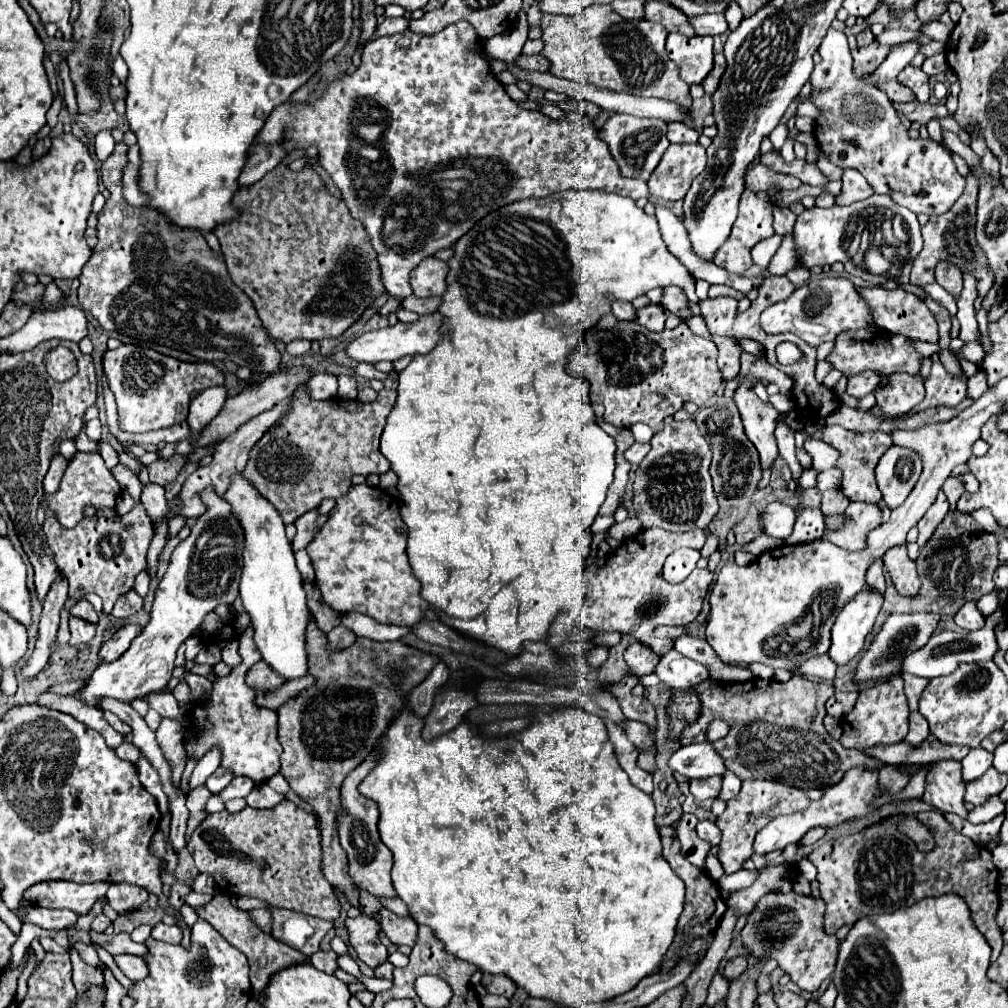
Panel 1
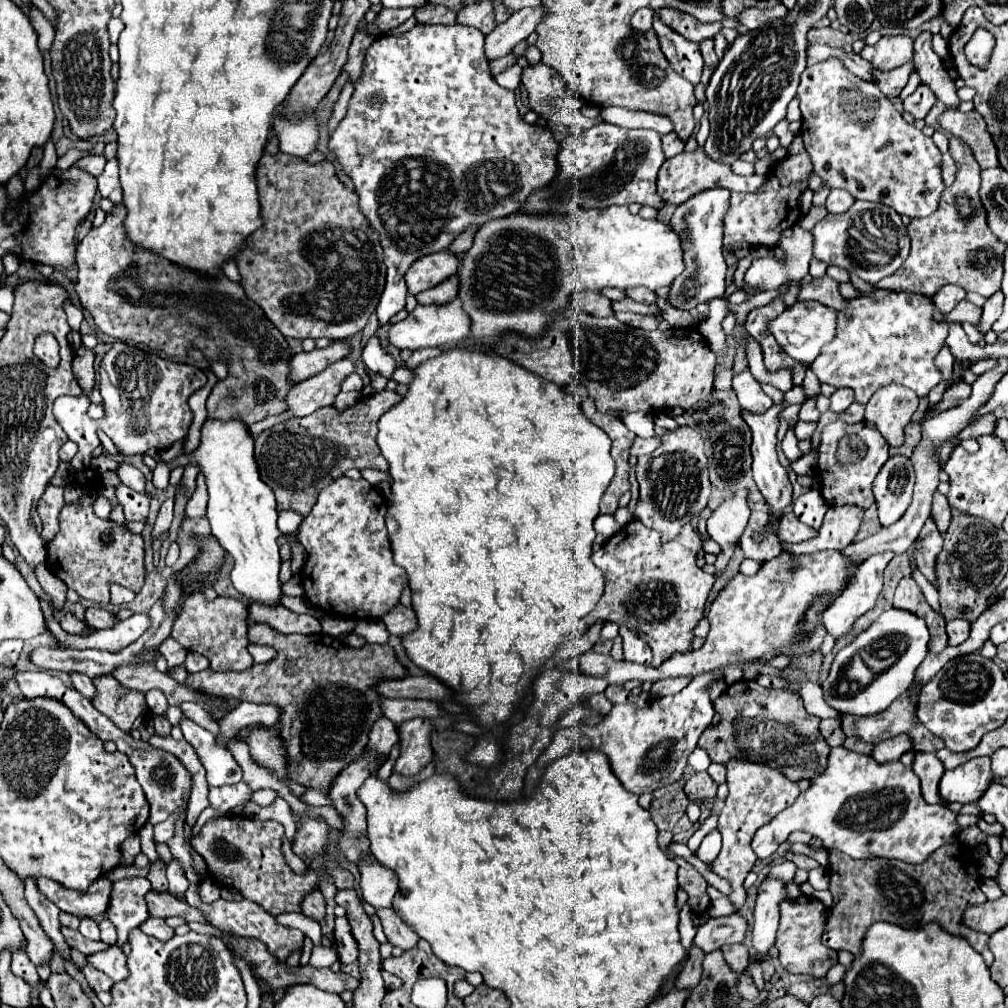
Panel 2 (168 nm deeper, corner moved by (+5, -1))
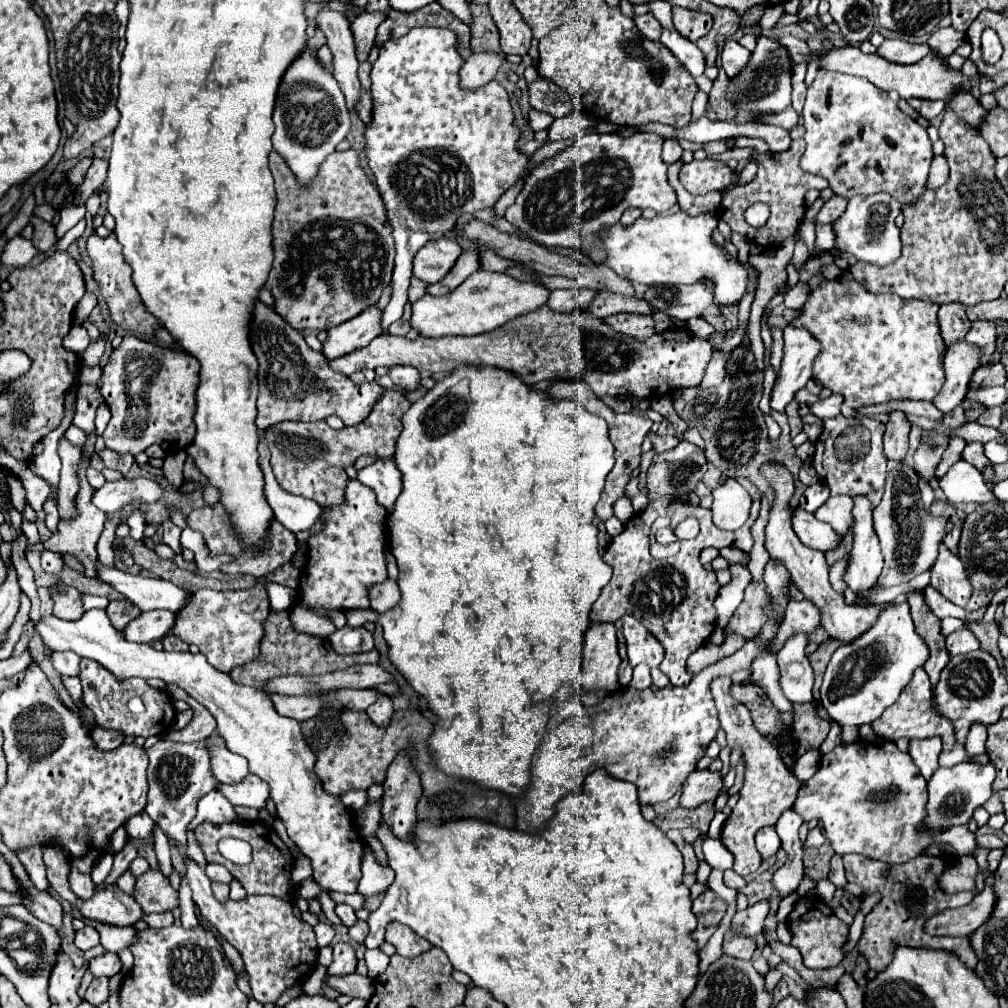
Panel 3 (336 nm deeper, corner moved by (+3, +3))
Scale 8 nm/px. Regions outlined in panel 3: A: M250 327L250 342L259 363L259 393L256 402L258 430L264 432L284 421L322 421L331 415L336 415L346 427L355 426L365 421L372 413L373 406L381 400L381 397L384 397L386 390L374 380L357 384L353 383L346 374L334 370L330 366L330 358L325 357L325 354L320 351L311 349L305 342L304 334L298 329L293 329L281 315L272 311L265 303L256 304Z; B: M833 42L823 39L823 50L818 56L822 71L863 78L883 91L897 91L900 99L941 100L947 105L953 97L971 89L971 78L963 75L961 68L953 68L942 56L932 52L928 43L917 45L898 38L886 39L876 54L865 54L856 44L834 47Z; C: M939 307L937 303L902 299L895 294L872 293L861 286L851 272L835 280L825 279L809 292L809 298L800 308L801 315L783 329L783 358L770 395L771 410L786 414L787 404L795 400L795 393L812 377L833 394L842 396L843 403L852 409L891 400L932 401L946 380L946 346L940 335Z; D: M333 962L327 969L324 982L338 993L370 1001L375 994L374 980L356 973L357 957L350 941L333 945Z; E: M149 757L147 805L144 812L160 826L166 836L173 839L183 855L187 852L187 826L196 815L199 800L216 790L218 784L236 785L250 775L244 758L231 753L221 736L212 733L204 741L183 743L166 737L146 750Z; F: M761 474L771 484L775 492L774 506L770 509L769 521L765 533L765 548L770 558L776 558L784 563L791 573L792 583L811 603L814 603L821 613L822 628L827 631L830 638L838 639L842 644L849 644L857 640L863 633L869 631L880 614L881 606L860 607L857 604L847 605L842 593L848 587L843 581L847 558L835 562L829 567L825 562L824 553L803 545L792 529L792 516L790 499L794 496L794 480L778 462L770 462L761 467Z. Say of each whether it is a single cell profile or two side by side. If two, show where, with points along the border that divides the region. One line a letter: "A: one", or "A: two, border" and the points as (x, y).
A: one
B: two, border (931, 53), (913, 64), (893, 62), (879, 54), (875, 54)
C: two, border (788, 324), (809, 331), (819, 345), (817, 353), (812, 360), (812, 376)
D: two, border (355, 973), (347, 975), (327, 974)
E: two, border (206, 740), (211, 770), (218, 783)
F: two, border (830, 567), (828, 580), (841, 593)

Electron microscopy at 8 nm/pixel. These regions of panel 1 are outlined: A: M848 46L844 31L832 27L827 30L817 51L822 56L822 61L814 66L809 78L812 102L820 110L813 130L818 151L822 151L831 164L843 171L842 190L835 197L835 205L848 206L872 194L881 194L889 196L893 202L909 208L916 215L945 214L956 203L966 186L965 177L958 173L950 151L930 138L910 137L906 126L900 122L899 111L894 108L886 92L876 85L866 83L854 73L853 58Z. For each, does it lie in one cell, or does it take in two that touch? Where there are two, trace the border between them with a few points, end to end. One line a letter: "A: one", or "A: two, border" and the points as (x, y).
A: two, border (842, 170), (848, 167), (855, 169), (867, 181), (873, 193)

